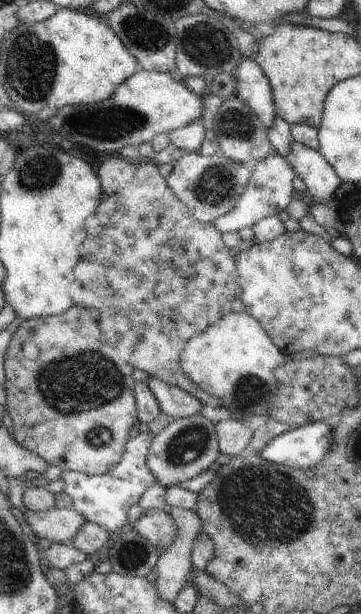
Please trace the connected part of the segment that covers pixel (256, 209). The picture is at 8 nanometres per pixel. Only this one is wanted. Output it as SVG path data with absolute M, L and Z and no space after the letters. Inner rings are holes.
M277 153L267 156L264 160L252 164L252 177L244 187L244 193L240 195L236 207L228 211L226 215L218 217L214 223L218 231L237 231L244 227L252 228L254 223L272 215L284 217L284 212L290 204L291 198L295 195L293 191L293 181L295 172L285 157Z

